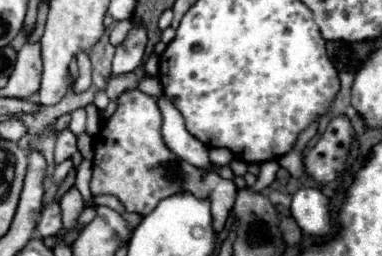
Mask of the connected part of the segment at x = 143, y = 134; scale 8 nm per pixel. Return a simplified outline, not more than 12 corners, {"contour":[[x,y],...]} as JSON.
{"contour":[[123,92],[93,138],[93,196],[149,214],[211,200],[215,230],[237,186],[167,150],[157,100]]}

